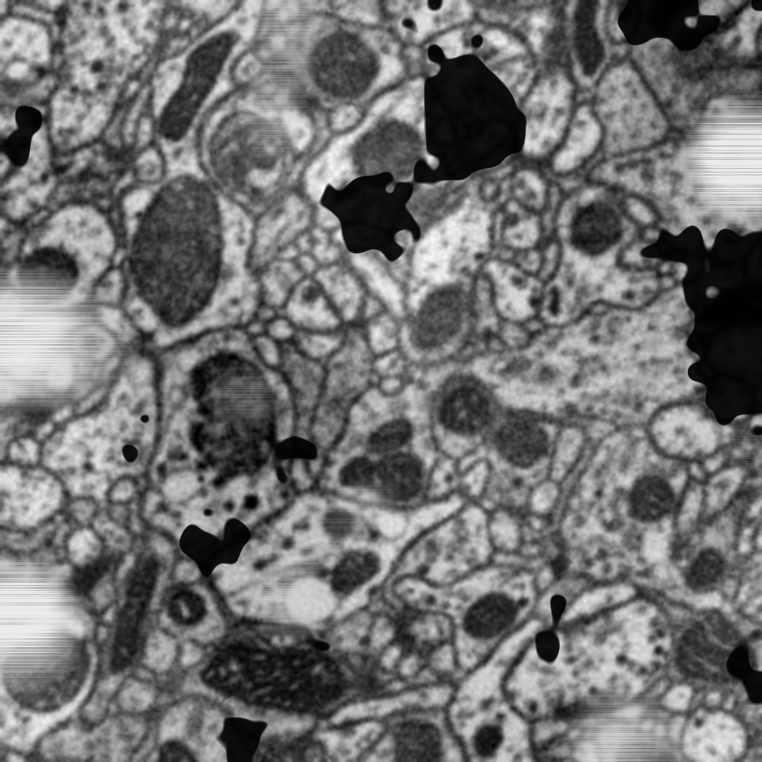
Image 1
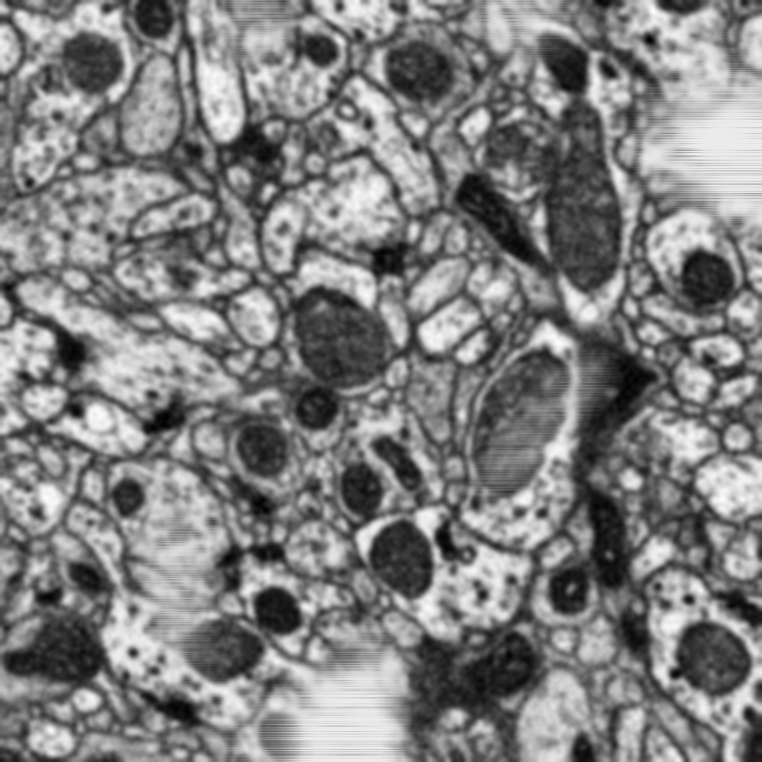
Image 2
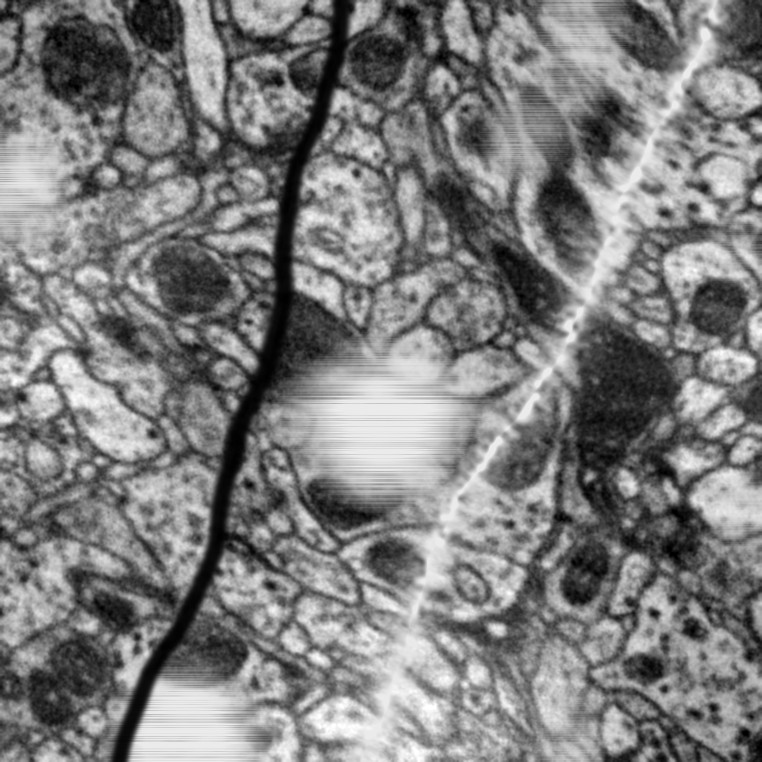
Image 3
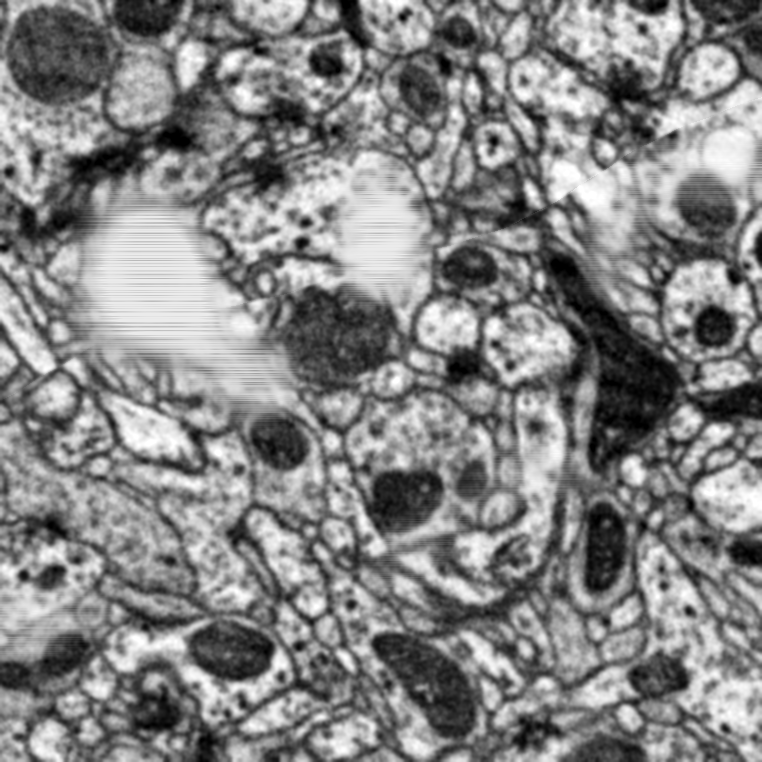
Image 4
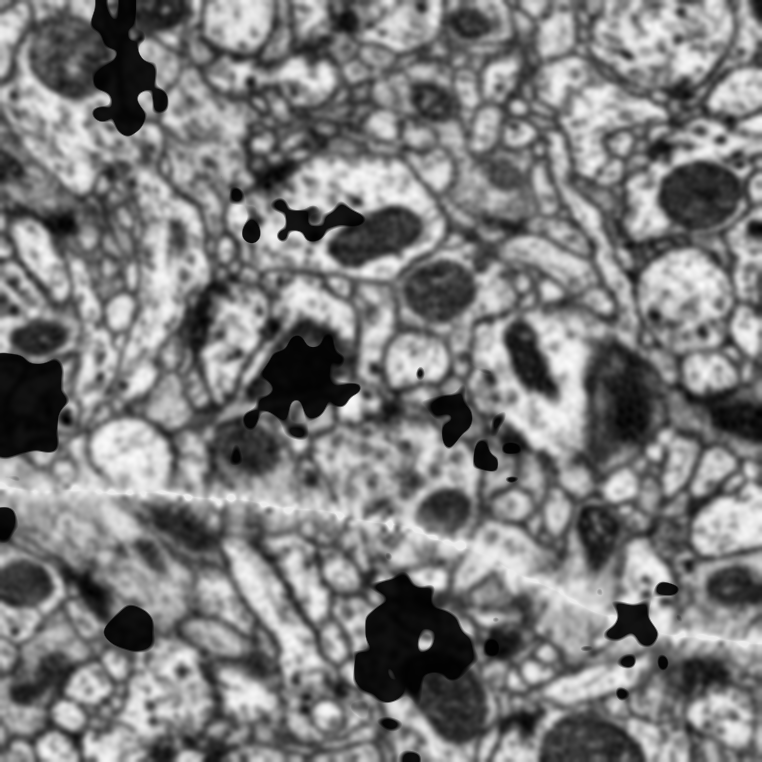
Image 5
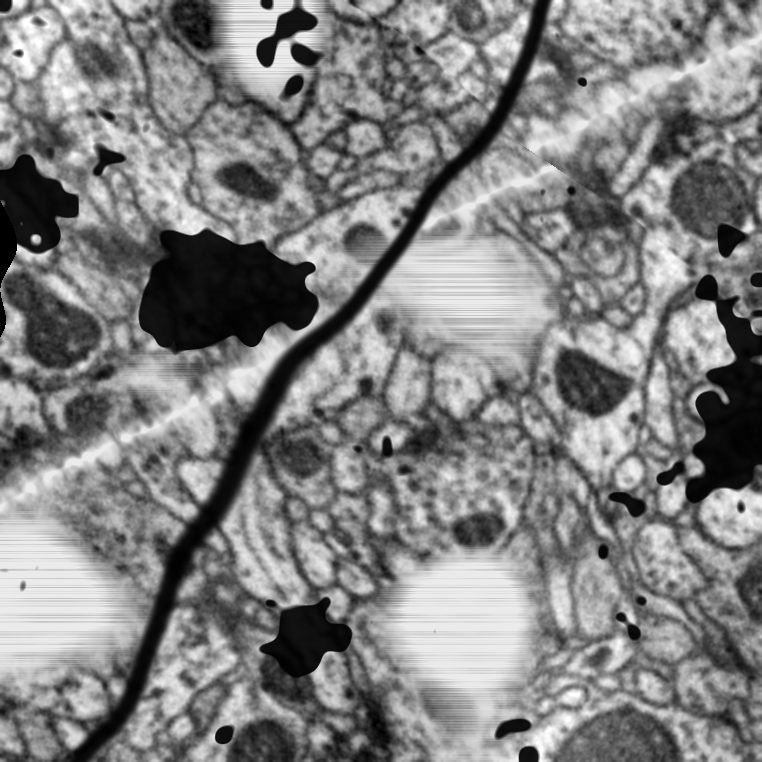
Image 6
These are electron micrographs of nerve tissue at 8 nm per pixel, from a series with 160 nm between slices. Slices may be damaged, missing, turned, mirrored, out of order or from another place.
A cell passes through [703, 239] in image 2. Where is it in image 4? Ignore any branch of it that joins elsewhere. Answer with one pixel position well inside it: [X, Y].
[708, 311]

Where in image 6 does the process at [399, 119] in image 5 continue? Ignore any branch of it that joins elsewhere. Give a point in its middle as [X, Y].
[416, 148]

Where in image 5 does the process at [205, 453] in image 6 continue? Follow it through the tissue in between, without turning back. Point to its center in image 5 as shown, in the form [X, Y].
[66, 112]

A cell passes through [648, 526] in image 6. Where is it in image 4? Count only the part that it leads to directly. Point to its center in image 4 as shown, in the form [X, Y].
[684, 660]

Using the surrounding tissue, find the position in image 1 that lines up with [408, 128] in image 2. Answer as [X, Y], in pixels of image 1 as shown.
[354, 126]

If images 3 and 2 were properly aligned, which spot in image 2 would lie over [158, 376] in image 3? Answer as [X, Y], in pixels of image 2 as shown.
[157, 372]

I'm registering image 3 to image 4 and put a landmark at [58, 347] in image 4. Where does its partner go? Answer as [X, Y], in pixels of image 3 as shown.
[74, 349]

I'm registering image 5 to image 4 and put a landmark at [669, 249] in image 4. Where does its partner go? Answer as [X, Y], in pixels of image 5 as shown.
[646, 230]

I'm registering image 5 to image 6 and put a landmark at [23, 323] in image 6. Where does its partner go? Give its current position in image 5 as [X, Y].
[24, 318]

